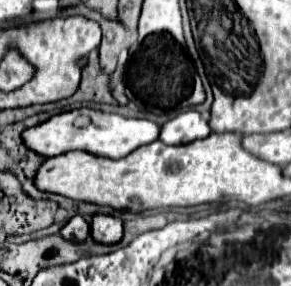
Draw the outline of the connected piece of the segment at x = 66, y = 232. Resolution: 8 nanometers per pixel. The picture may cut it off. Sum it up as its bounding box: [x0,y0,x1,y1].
[61,215,89,241]

